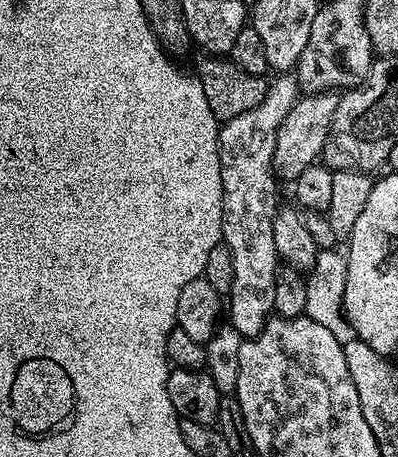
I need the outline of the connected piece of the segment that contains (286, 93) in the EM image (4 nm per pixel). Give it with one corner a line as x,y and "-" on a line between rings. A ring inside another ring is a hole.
283,73
270,80
265,101
249,113
226,120
219,129
221,185
223,186
223,238
233,261
233,281
229,292
229,323
243,337
261,333
273,317
273,281
281,260
273,245
273,217
277,210
273,170
277,129
300,99
299,81
294,74

